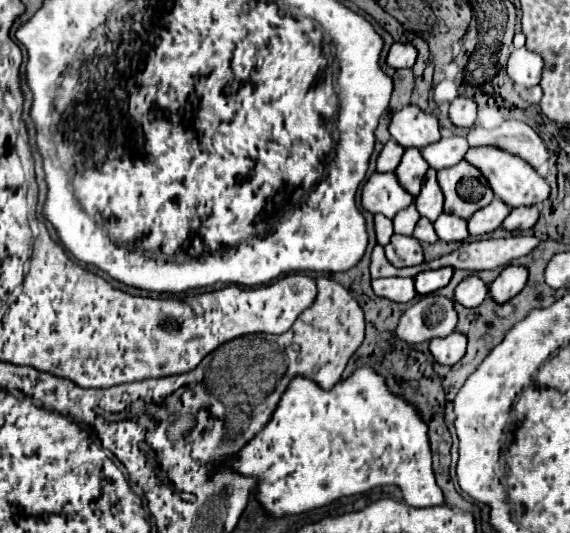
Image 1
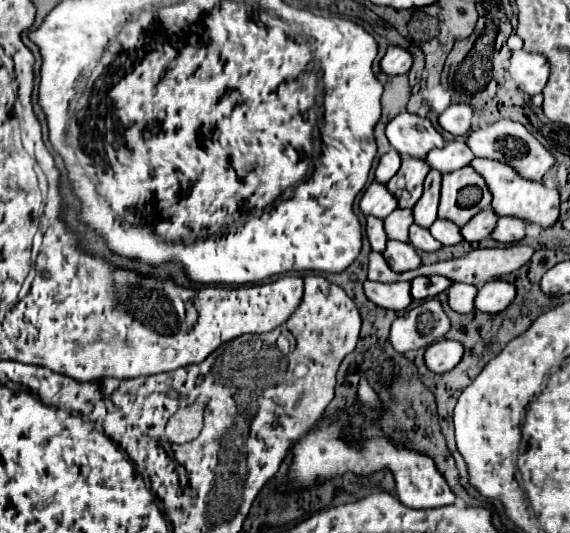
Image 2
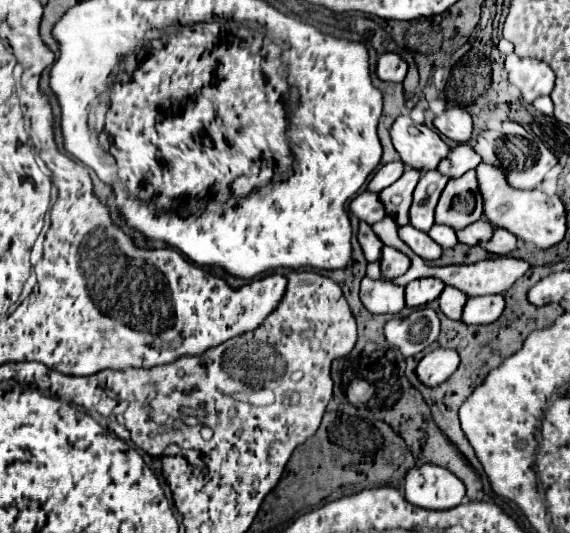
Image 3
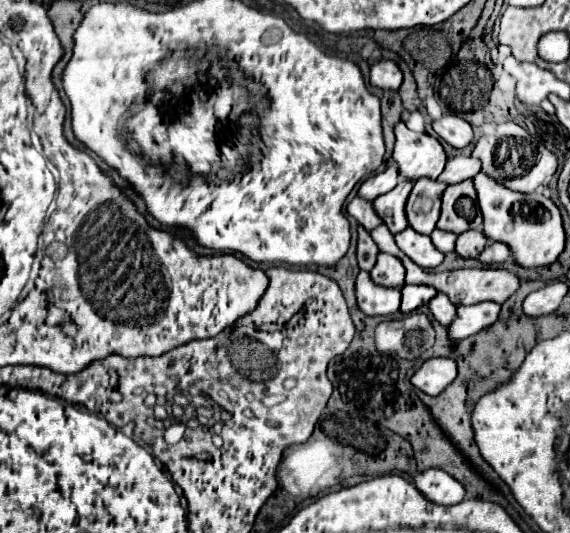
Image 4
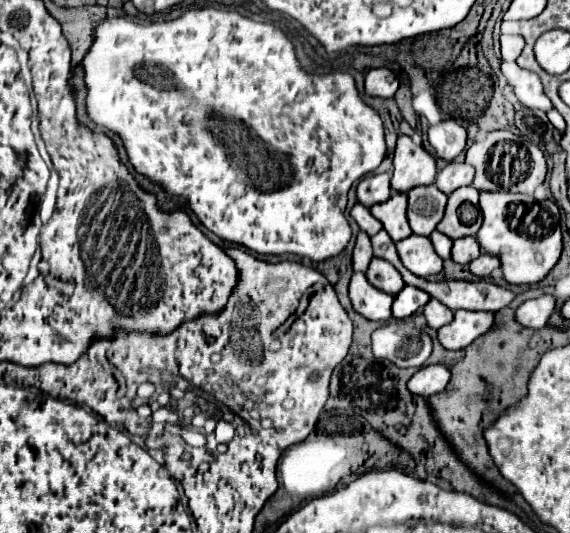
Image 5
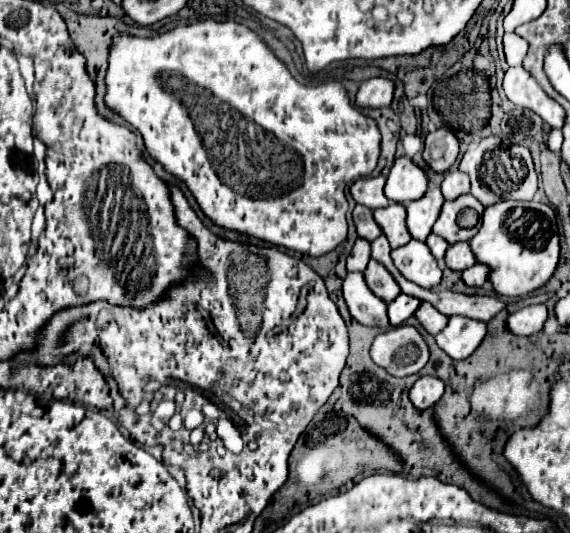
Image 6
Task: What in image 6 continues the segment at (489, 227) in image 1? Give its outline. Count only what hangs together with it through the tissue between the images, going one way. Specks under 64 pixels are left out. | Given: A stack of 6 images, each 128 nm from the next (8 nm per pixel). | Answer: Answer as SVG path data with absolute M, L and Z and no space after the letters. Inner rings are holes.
M468 242L452 244L446 252L446 264L448 264L448 268L458 270L458 272L462 272L462 270L470 268L472 264L476 264L476 256L474 256L470 244Z

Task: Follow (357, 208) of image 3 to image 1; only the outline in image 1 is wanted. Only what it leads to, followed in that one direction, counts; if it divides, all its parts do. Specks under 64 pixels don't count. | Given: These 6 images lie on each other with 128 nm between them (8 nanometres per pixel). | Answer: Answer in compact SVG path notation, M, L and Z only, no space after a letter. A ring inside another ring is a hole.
M374 172L374 174L368 178L368 182L364 184L364 188L362 188L362 208L368 210L368 212L372 212L372 214L380 212L380 214L384 214L386 218L394 218L396 212L408 208L412 202L414 202L414 196L408 194L408 192L400 186L400 182L396 180L396 174L394 174L394 172L384 172L384 174L382 174L382 172Z

